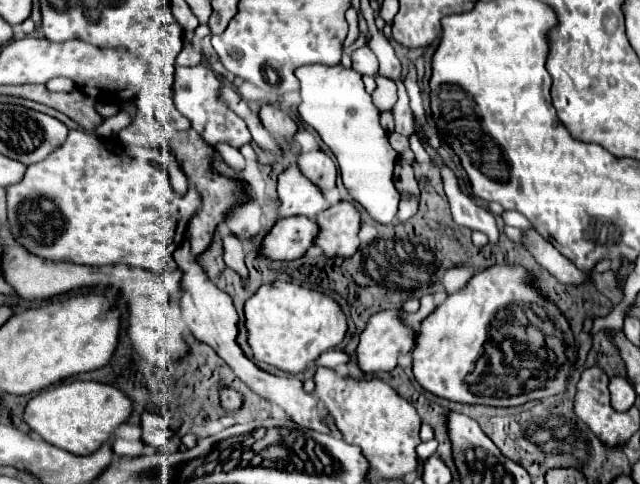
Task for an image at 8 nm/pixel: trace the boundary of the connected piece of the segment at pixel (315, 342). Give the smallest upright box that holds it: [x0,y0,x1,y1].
[245,281,347,375]

